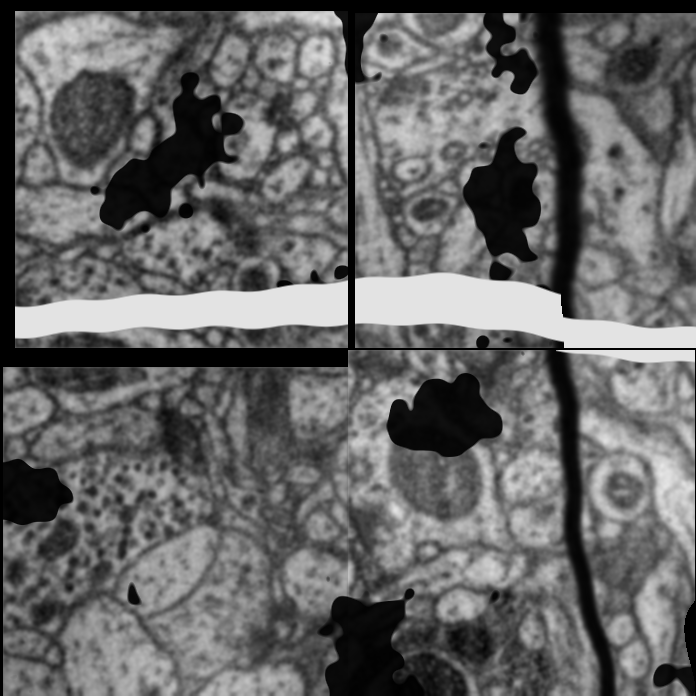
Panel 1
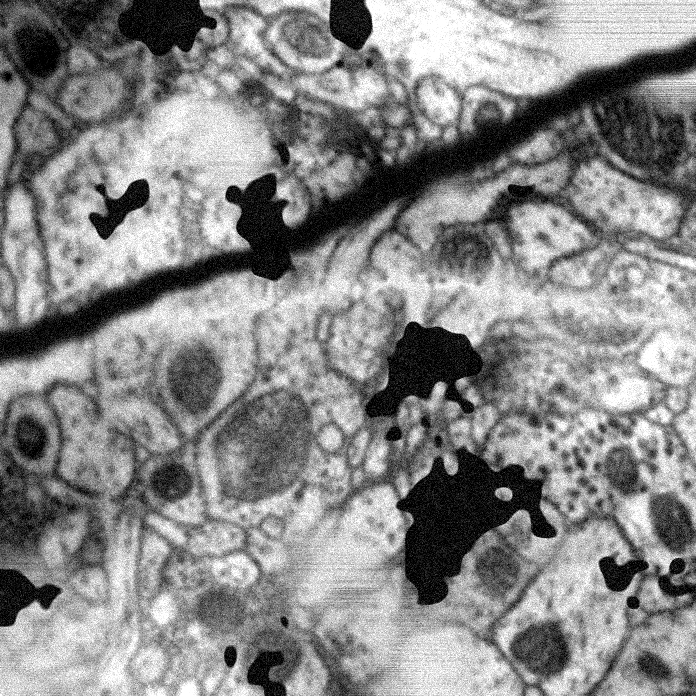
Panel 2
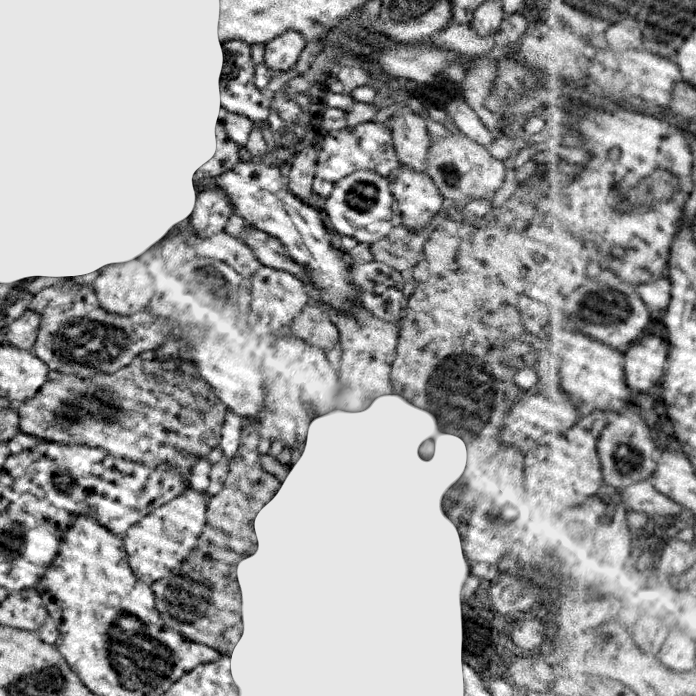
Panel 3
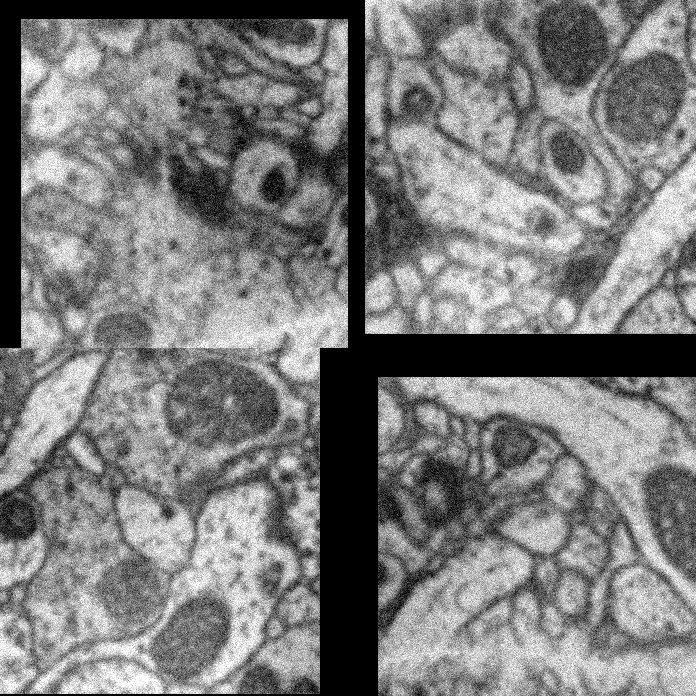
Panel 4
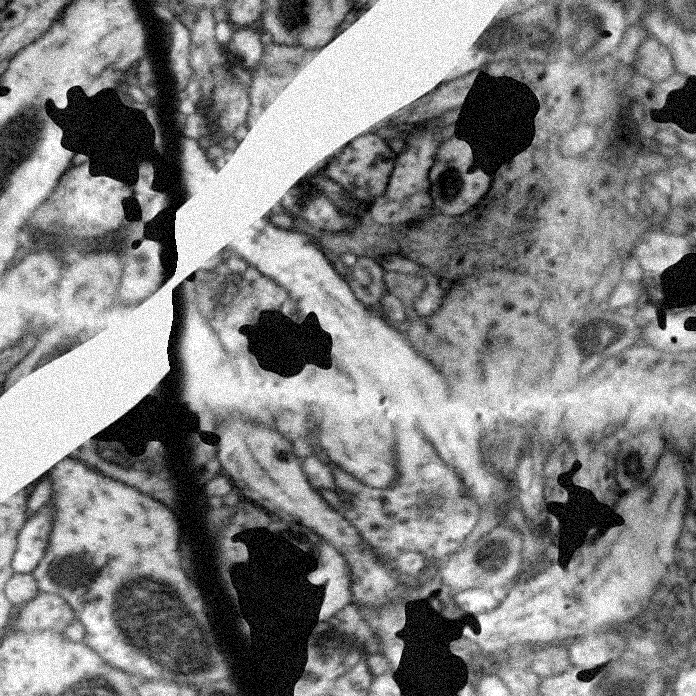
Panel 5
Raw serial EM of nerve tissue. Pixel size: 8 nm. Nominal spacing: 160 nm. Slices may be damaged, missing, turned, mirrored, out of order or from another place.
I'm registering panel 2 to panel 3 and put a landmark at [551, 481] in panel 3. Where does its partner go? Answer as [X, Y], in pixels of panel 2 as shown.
[109, 465]

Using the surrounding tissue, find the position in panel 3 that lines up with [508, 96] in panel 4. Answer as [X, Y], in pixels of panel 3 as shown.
[525, 450]

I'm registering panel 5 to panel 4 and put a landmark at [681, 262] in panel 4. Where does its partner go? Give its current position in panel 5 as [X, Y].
[374, 649]

